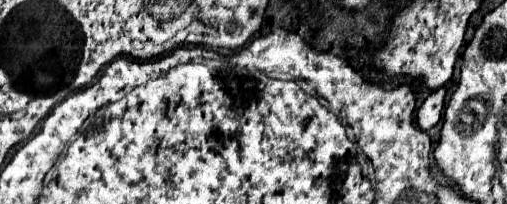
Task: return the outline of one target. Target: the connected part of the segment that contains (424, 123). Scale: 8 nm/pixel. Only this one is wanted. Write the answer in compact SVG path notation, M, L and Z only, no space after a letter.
M439 88L439 90L431 92L425 98L425 102L421 104L421 108L417 110L417 126L421 130L433 128L441 120L443 106L445 106L445 88Z

